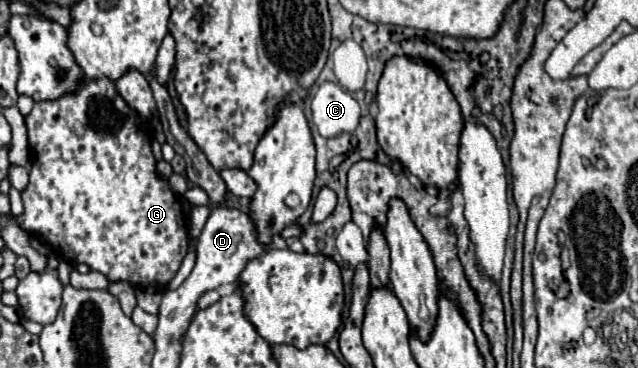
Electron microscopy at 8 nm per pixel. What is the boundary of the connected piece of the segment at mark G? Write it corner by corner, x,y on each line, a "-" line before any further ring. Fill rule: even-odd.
104,76
102,78
82,78
78,84
78,90
68,92
68,94
60,96
58,100
36,102
32,112
26,116
26,126
28,126
28,144
30,144
28,148
30,148
30,156
32,156
32,162
30,162
32,168
30,168
30,182
28,182
26,190
22,192
24,214
18,218
18,224
22,226
22,230
26,230
28,234
42,236
70,264
84,262
90,266
90,270
104,274
112,282
124,280
124,282
130,282
132,286
152,286
152,284
160,284
154,280
172,280
188,252
188,216
182,208
182,202
178,202
176,194
172,192
168,180
164,180
156,174
156,160
154,160
154,154
150,148
150,138
142,128
140,116
134,108
130,108
124,102
124,98
118,94
114,82

